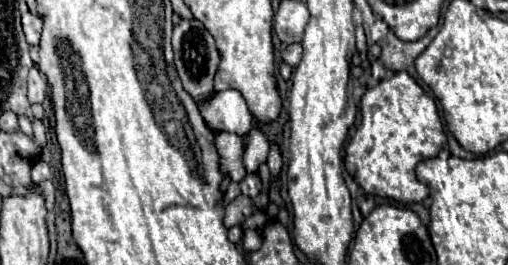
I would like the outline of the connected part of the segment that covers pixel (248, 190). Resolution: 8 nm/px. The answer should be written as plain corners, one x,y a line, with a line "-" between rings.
255,172
255,174
247,174
247,176
239,182
239,186
241,186
241,192
243,192
243,194
247,194
249,198
255,198
255,196
261,192
263,182
261,182
259,174

